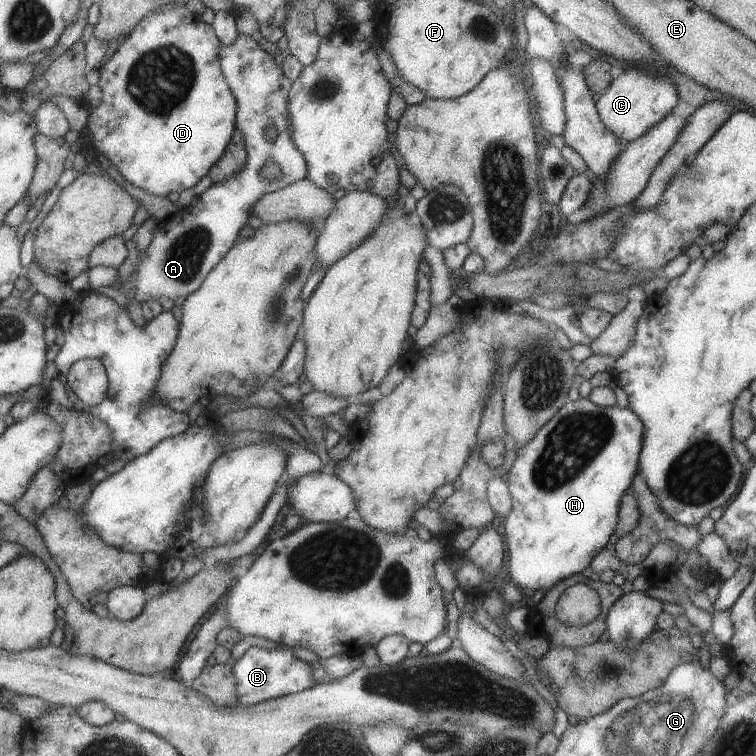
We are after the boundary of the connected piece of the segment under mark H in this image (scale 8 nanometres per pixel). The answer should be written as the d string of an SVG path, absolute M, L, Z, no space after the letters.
M589 398L578 399L577 401L568 401L560 410L552 416L550 420L527 442L520 450L518 456L513 462L509 474L509 491L512 497L512 510L506 518L504 524L504 532L506 532L506 542L508 544L509 560L508 570L510 580L518 587L526 588L526 590L548 590L548 588L557 585L560 581L568 578L578 578L580 573L588 566L591 566L592 559L607 547L610 539L613 537L617 527L620 499L623 494L630 490L631 480L640 470L639 456L642 450L644 425L640 417L628 406L621 408L618 405L615 407L601 407L594 404Z

